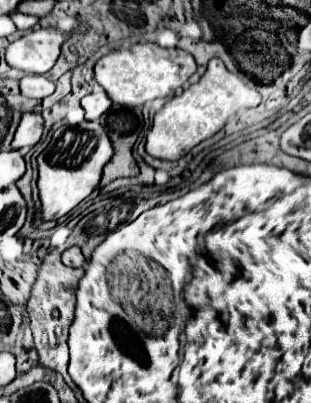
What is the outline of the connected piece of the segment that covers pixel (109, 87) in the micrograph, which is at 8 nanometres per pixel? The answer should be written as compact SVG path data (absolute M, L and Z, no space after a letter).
M138 43L128 49L116 49L100 57L94 65L94 79L104 87L112 103L124 107L142 107L158 97L172 97L196 71L194 57L182 49L164 49L156 43Z

